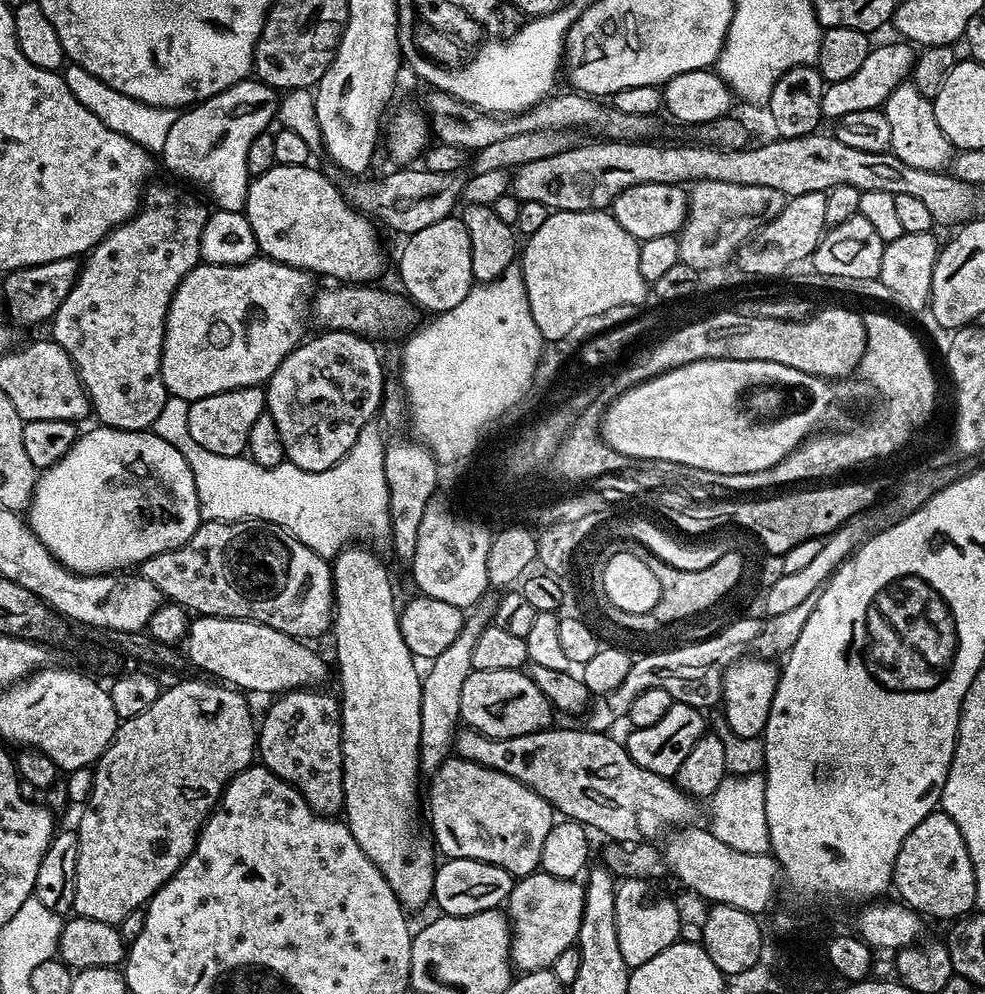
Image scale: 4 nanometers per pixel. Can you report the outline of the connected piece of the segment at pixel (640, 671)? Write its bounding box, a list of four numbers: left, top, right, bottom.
[584,588,823,732]

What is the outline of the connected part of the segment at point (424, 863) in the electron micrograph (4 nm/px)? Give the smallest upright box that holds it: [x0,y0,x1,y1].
[330,546,438,909]

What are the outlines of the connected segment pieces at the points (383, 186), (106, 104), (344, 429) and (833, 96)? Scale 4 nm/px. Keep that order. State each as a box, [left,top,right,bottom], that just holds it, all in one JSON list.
[[342,168,467,236],[62,63,178,153],[266,330,386,472],[820,42,917,122]]

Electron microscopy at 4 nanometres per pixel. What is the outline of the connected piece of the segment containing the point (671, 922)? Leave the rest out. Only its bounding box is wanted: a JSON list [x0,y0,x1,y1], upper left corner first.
[614,879,681,970]

